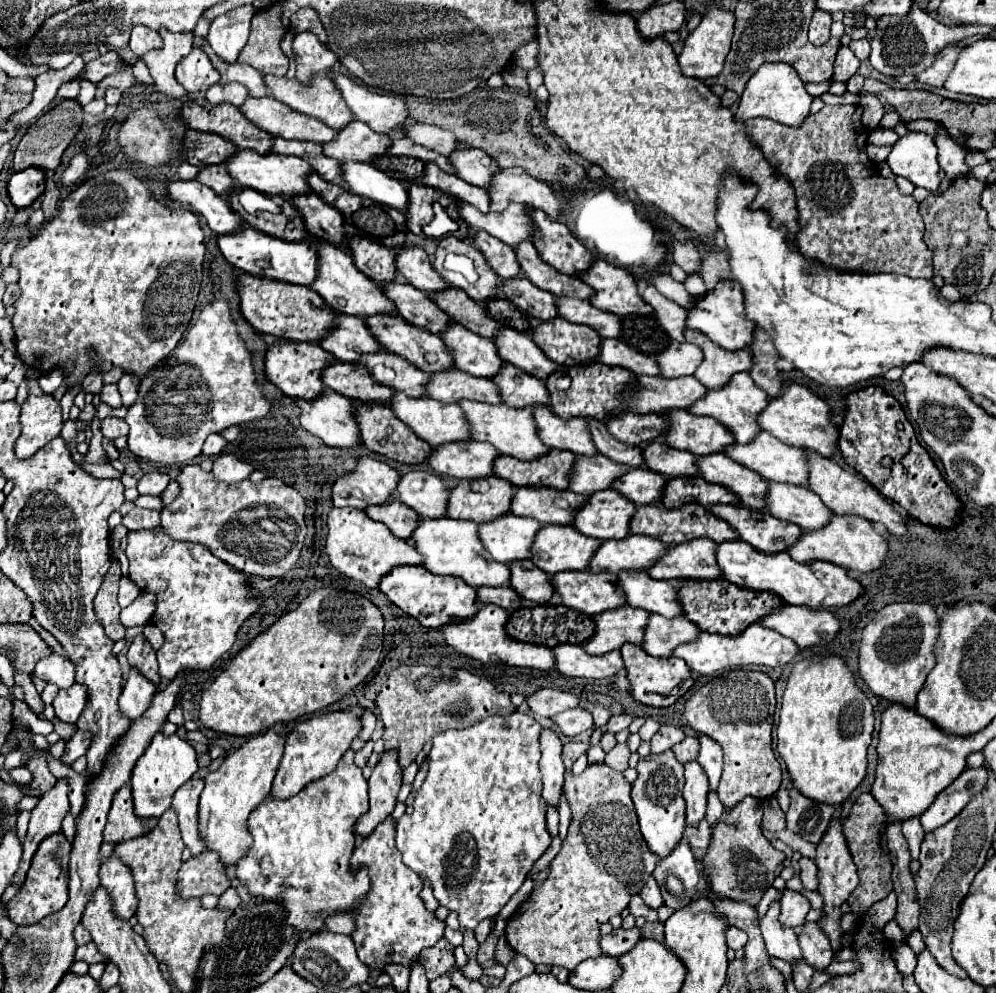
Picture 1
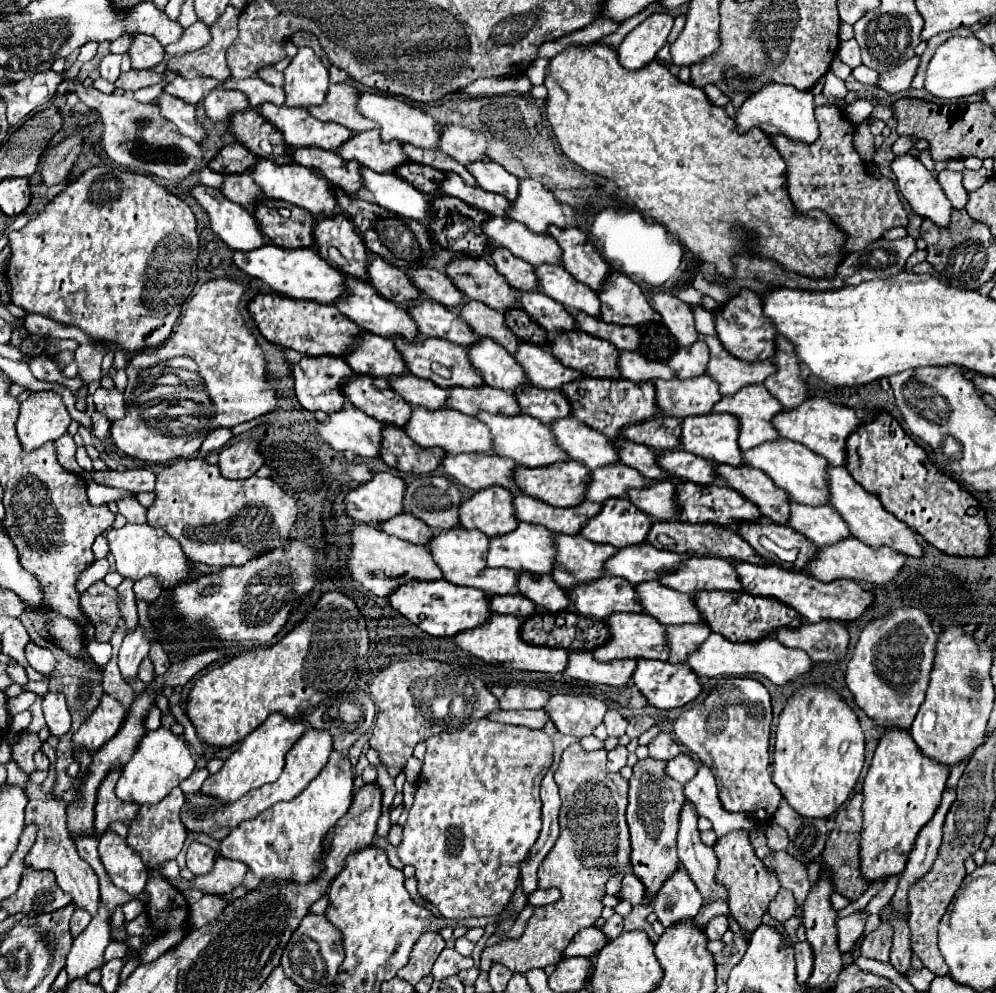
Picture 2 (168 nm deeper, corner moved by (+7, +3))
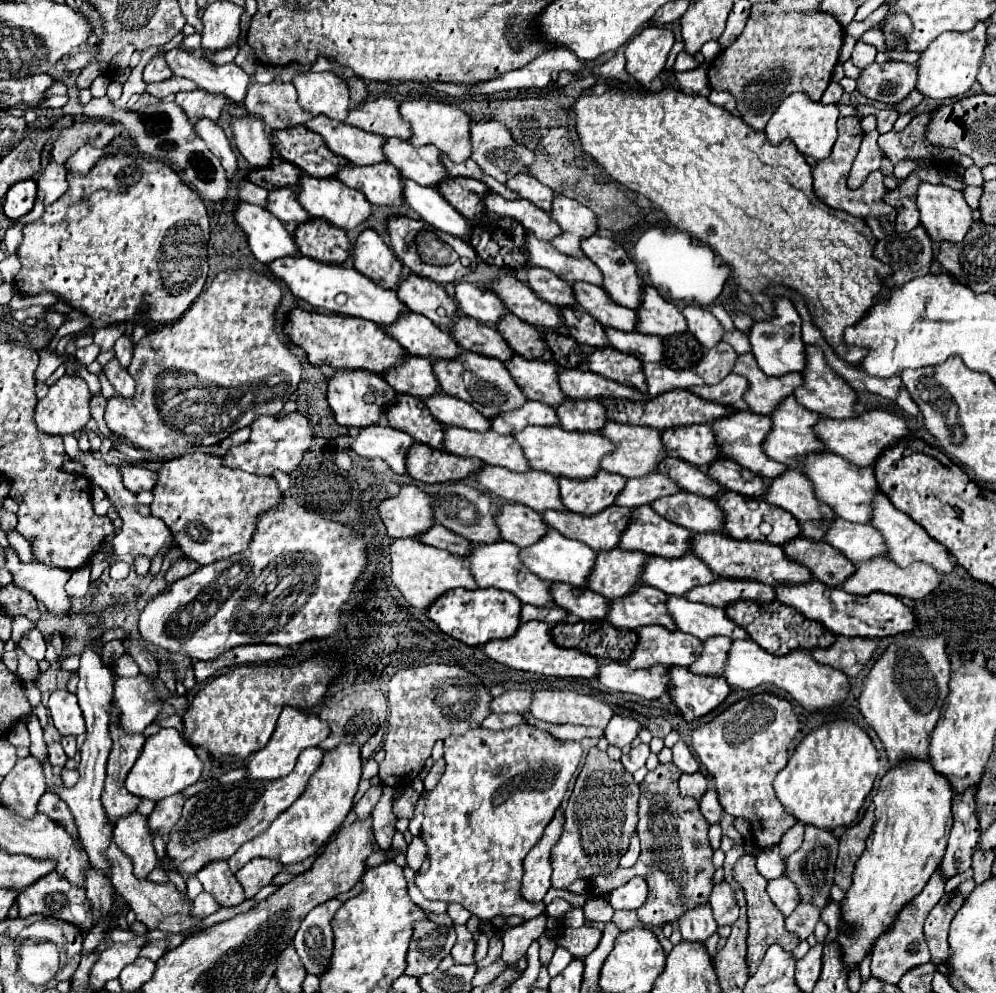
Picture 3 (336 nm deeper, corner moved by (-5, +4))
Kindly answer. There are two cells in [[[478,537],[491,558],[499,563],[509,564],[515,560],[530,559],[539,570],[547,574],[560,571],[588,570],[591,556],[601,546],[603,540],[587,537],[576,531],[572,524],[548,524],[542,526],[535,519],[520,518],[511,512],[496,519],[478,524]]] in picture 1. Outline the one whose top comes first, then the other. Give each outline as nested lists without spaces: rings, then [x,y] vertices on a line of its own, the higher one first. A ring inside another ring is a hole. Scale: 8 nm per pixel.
[[[508,512],[478,524],[478,537],[491,558],[509,564],[531,558],[531,544],[541,526],[535,519],[520,518]]]
[[[572,524],[544,525],[531,544],[530,561],[547,574],[588,570],[589,560],[601,543],[603,540],[579,533]]]

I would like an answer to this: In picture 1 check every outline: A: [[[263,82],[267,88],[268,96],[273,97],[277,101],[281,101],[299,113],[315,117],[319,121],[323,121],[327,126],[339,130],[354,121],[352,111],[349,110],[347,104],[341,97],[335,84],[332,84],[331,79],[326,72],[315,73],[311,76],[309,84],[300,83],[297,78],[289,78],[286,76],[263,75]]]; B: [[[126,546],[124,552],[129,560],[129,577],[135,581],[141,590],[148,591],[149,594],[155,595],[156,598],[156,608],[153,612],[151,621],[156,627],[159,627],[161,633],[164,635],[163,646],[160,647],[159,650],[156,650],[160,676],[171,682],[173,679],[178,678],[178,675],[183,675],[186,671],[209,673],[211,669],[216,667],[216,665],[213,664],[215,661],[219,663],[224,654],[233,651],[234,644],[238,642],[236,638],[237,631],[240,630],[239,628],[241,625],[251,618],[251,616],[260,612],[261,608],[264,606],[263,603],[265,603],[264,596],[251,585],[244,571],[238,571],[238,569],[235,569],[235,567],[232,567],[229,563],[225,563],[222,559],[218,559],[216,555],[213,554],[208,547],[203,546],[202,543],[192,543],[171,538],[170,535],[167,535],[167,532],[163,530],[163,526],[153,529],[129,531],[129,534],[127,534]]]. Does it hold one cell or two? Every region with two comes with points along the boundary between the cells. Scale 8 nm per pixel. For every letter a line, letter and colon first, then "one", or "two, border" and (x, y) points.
A: one
B: one

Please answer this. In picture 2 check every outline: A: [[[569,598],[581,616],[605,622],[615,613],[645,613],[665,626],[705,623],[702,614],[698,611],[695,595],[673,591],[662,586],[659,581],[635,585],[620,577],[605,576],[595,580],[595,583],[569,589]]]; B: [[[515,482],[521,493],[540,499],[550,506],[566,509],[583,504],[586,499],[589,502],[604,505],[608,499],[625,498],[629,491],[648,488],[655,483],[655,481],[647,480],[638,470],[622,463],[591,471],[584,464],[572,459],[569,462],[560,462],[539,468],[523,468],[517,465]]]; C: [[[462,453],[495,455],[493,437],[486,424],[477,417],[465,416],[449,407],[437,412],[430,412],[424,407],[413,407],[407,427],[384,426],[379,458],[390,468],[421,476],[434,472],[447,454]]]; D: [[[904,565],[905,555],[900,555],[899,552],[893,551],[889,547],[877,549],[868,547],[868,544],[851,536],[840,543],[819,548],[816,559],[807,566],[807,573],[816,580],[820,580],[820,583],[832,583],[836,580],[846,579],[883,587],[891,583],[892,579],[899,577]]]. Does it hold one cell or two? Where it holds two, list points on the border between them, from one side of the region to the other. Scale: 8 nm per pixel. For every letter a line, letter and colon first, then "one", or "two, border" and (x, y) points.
A: two, border (636, 585), (635, 591), (644, 612)
B: two, border (592, 471), (591, 480), (586, 489), (587, 498)
C: two, border (403, 428), (422, 447), (436, 446), (447, 453)
D: one

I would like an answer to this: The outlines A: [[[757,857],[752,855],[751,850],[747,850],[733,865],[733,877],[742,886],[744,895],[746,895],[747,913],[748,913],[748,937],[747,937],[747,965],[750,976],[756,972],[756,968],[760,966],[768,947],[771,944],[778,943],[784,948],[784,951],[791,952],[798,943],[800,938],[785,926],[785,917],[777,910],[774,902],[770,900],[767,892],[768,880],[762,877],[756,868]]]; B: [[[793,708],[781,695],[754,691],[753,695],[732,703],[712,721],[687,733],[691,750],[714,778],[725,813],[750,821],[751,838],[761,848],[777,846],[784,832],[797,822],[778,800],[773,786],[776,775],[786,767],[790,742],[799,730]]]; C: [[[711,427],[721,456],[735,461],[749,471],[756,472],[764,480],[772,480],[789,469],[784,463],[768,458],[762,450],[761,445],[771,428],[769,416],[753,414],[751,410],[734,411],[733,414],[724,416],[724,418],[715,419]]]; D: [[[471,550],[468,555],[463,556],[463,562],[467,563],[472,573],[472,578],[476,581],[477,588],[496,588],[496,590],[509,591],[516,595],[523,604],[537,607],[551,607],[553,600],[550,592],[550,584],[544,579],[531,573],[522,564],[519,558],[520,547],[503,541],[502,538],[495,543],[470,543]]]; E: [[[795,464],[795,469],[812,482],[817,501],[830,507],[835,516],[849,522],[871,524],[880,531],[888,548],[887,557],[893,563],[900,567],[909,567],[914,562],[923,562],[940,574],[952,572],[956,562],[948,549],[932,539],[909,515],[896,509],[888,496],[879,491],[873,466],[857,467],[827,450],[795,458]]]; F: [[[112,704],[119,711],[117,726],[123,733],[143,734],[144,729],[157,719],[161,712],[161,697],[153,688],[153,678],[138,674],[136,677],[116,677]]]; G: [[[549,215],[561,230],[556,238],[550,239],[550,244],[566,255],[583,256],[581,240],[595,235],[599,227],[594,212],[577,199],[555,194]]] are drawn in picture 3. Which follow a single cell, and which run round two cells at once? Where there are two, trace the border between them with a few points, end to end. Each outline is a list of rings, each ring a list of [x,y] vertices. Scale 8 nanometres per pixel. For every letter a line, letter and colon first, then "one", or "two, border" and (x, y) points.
A: one
B: one
C: one
D: one
E: two, border (878, 489), (870, 502), (870, 523)
F: one
G: one

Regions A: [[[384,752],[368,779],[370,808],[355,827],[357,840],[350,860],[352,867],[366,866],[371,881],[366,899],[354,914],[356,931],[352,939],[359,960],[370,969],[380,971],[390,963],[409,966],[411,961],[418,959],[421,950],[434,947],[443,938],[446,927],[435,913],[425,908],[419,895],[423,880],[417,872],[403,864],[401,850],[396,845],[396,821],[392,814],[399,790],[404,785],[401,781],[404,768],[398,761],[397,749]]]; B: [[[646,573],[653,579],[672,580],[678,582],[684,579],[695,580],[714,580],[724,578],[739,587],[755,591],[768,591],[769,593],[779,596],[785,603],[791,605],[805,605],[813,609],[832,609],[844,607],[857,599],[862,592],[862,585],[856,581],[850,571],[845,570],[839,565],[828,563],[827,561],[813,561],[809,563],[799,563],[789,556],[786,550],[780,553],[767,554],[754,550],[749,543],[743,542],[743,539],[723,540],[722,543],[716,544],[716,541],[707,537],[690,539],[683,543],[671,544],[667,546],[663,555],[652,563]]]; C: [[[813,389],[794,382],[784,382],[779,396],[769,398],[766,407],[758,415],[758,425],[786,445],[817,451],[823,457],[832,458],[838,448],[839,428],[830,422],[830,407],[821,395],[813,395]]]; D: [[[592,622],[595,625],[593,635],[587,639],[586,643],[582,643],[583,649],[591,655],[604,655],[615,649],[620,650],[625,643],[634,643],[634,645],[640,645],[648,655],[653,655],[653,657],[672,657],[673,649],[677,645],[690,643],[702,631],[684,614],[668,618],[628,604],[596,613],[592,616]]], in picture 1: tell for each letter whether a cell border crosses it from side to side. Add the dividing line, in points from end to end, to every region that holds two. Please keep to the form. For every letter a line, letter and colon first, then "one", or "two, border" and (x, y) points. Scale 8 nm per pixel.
A: two, border (391, 815), (389, 814), (370, 833), (357, 837)
B: two, border (716, 544), (715, 564), (722, 577)
C: one
D: two, border (649, 613), (643, 628), (640, 645)

